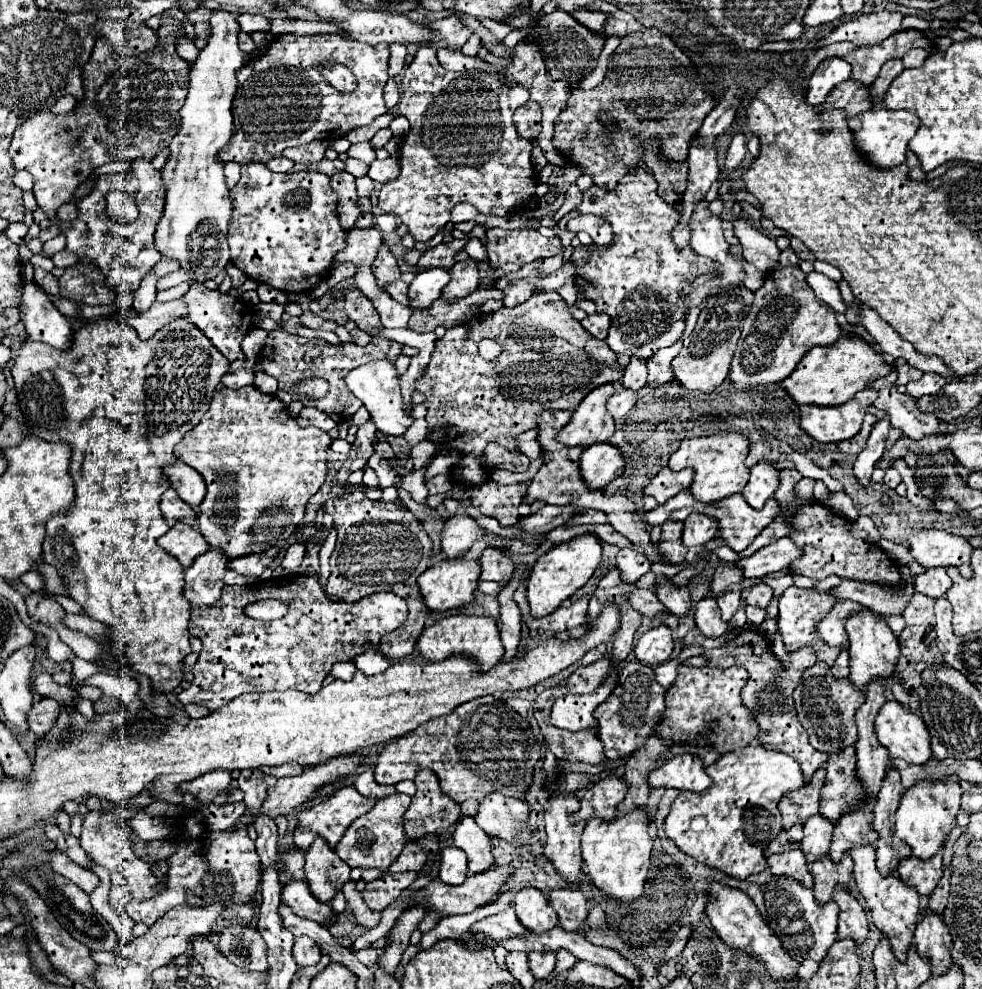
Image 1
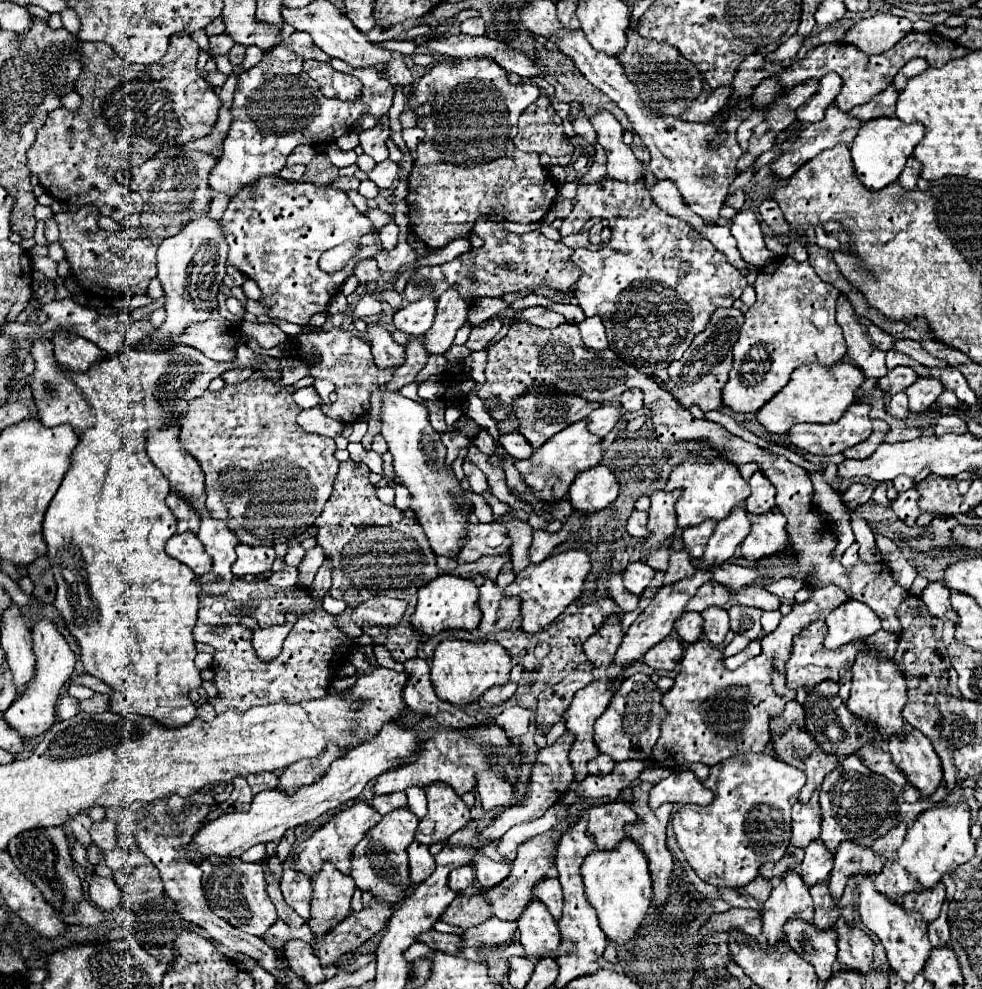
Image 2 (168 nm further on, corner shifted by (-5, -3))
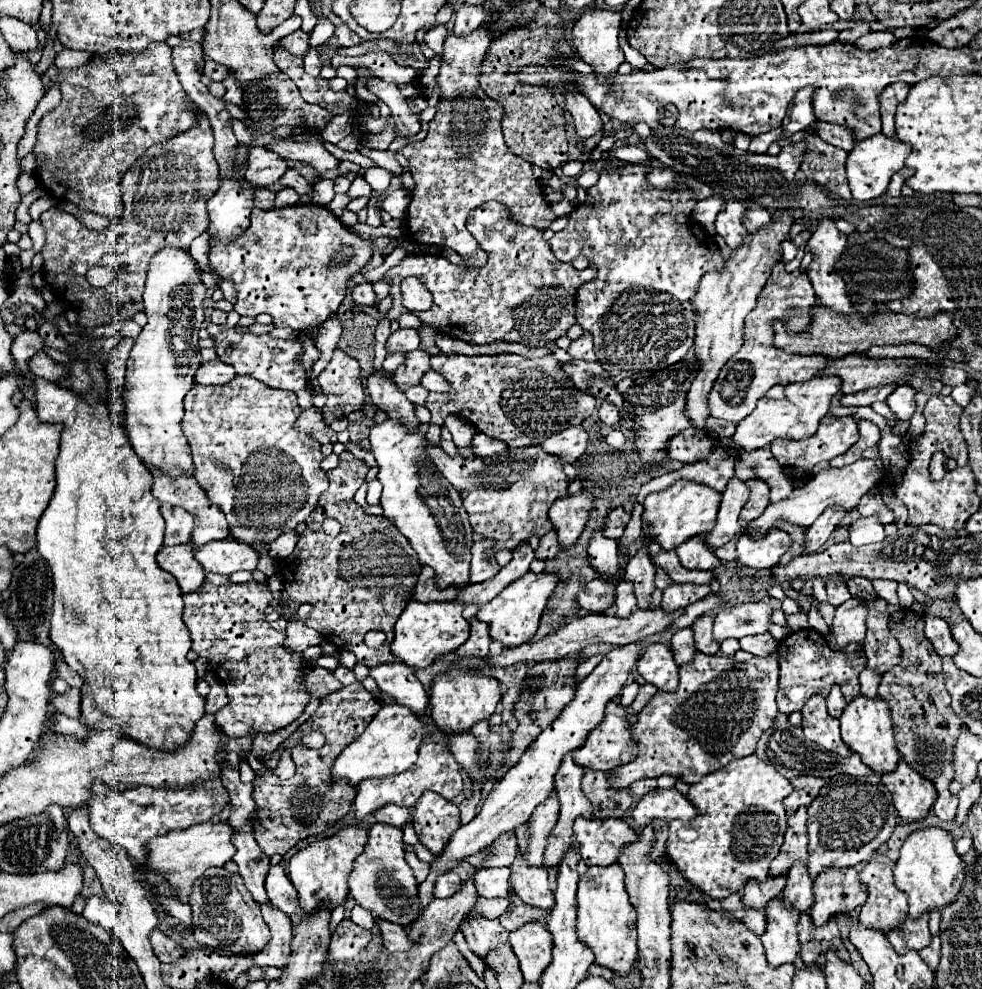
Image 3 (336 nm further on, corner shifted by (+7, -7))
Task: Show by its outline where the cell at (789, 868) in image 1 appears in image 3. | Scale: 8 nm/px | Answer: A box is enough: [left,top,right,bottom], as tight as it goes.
[761,896,799,966]

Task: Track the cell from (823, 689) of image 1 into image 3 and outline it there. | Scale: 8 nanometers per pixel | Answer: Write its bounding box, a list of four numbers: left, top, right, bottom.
[801,694,851,756]

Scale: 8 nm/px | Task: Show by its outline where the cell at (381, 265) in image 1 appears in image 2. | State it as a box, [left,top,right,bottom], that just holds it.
[379,220,399,250]

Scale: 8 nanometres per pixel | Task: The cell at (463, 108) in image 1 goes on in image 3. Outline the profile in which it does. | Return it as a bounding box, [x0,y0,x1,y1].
[403,28,557,268]

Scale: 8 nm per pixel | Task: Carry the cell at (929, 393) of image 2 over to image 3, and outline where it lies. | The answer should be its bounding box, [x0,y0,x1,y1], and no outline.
[885,384,917,420]

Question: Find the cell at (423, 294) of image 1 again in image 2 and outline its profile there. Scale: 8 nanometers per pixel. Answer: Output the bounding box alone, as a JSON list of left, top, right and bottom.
[393,292,435,336]

